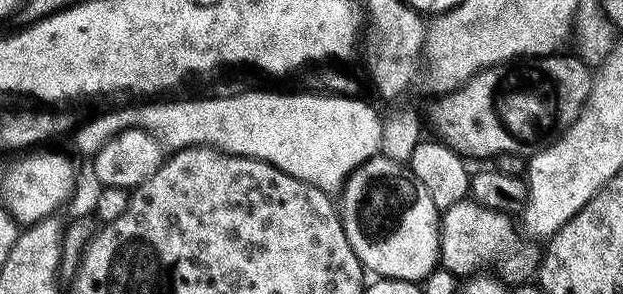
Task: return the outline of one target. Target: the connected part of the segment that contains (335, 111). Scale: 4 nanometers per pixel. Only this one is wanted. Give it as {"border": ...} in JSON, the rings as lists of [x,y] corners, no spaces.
{"border":[[[241,91],[238,95],[217,95],[214,99],[169,99],[173,97],[165,97],[160,101],[143,101],[139,107],[121,107],[118,111],[109,111],[106,115],[101,115],[98,119],[93,119],[90,123],[82,122],[80,126],[72,132],[71,140],[88,157],[96,156],[99,149],[103,149],[103,145],[107,145],[109,139],[119,137],[119,133],[127,133],[127,129],[143,129],[156,136],[169,149],[180,149],[183,147],[214,147],[220,151],[226,151],[232,155],[242,155],[243,157],[251,157],[252,159],[262,159],[271,165],[275,165],[279,169],[283,169],[283,173],[291,173],[291,177],[299,177],[299,181],[307,181],[311,185],[315,185],[319,189],[330,193],[340,192],[345,186],[345,182],[349,180],[350,175],[354,171],[365,166],[369,160],[374,159],[377,155],[382,154],[381,142],[383,141],[383,115],[376,111],[369,103],[364,103],[364,98],[350,97],[347,95],[331,95],[328,93],[312,93],[313,95],[284,95],[281,91]]]}

